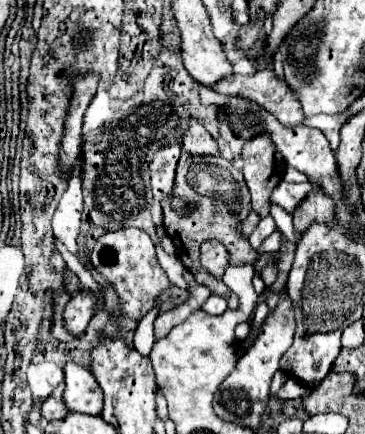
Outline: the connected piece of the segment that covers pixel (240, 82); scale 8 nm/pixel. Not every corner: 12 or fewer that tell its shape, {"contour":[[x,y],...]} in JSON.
{"contour":[[272,69],[228,75],[212,91],[256,101],[282,125],[304,119]]}

